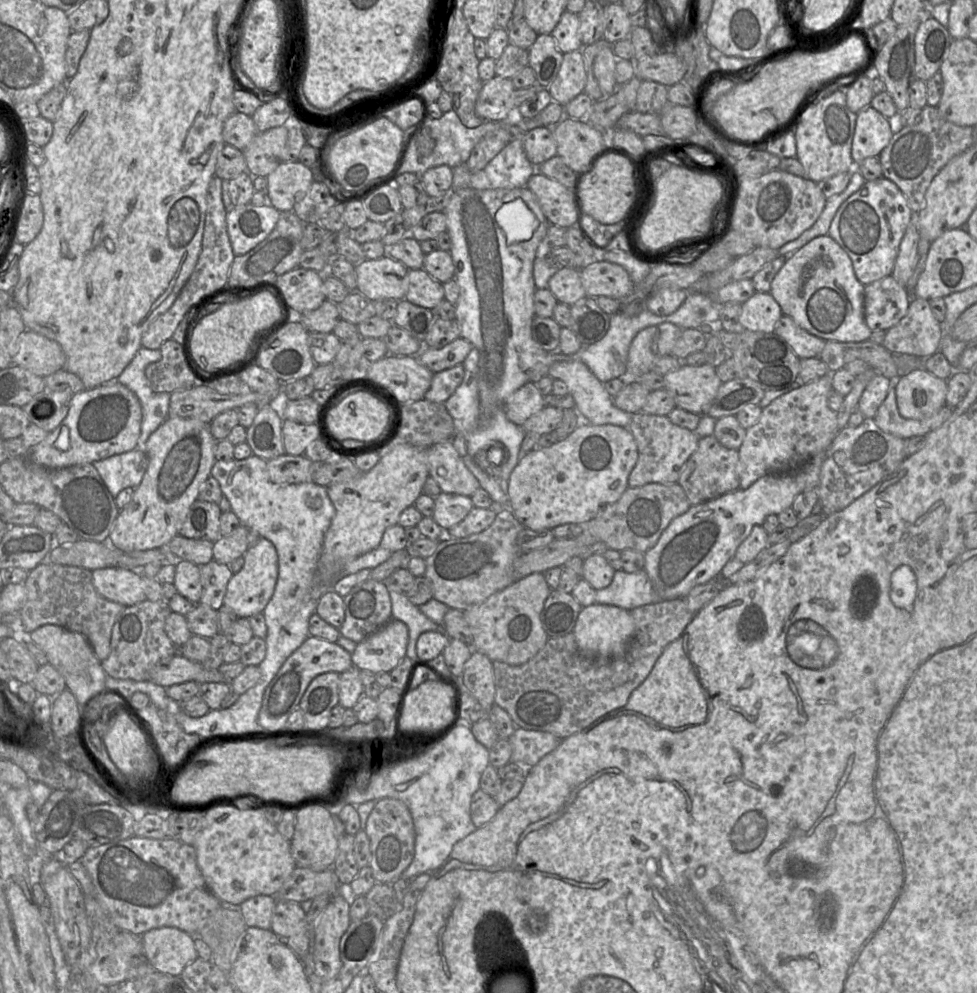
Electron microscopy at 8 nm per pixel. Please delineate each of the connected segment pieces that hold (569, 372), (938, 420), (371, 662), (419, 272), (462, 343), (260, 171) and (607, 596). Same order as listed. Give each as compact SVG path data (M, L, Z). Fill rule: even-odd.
M578 359L556 362L550 366L548 376L552 379L563 381L569 390L569 394L575 401L575 409L583 422L592 425L616 425L628 428L633 414L617 408L613 403L613 397L606 391L603 383L590 371L590 369Z
M892 382L887 397L873 419L875 424L884 432L905 440L913 436L925 436L938 429L951 416L952 411L952 408L944 405L936 414L926 419L904 418L899 413L895 382Z
M392 618L378 631L357 643L351 654L352 664L375 674L390 672L406 657L408 638L407 625Z
M423 268L410 269L405 299L417 306L434 310L444 299L443 284L432 278Z
M462 337L441 349L425 348L417 355L418 360L433 373L462 365L473 346Z
M286 126L258 132L242 151L247 164L247 172L252 176L267 177L279 164L285 162L287 139Z
M615 570L611 584L595 593L595 603L614 605L628 611L656 602L657 596L644 570L635 573Z

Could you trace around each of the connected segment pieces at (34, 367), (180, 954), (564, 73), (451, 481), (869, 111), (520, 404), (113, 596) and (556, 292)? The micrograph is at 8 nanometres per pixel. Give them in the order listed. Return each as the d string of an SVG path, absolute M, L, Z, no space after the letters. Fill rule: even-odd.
M30 330L19 336L18 350L12 358L12 365L40 377L62 370L65 362L66 356L59 343Z
M174 927L151 929L141 935L143 956L154 970L180 977L184 968L199 956L194 945L194 936Z
M582 50L565 53L556 79L547 87L553 101L566 106L584 93L587 75Z
M451 441L429 447L427 460L429 475L438 483L442 492L471 497L481 488Z
M870 105L858 112L851 148L854 167L868 157L879 156L902 127Z
M528 382L515 391L504 404L507 418L518 426L544 408L544 396L535 383Z
M120 566L95 569L92 571L92 583L103 598L124 607L147 599L139 570Z
M561 268L548 281L548 289L557 301L572 305L586 297L586 292L581 282L581 269Z

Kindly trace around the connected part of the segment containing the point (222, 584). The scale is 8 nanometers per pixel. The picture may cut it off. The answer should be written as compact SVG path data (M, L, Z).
M215 560L198 566L203 587L199 603L219 610L223 606L227 584L233 573L226 564L218 563Z

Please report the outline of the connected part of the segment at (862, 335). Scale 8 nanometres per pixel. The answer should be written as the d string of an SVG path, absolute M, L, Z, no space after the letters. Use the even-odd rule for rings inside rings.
M828 234L818 236L784 257L786 261L773 279L769 292L780 305L783 315L826 341L863 342L870 338L872 330L864 320L864 285L857 279L850 257L834 239Z

